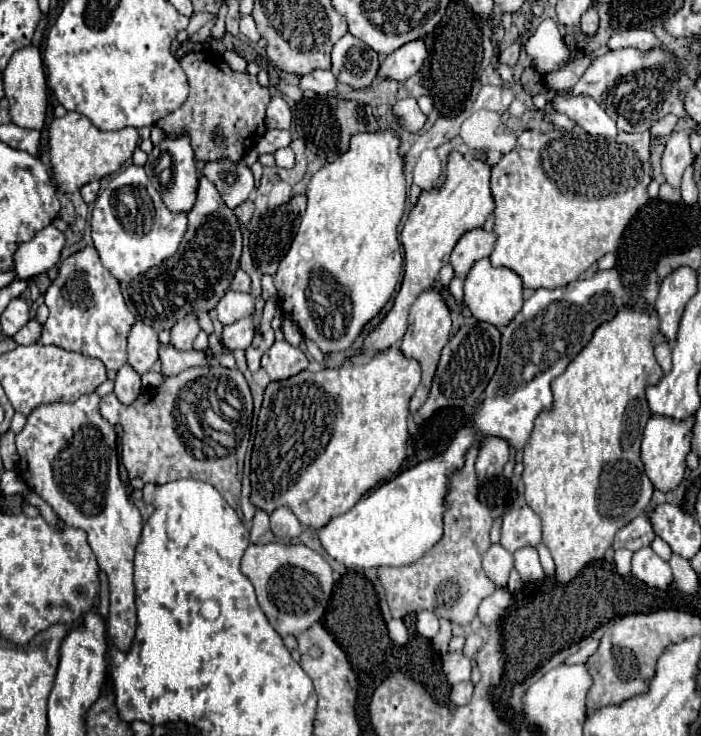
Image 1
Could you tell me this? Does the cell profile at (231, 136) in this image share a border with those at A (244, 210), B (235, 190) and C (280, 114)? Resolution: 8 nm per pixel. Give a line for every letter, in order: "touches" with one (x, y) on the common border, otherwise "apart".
A: apart
B: touches (222, 159)
C: touches (265, 113)

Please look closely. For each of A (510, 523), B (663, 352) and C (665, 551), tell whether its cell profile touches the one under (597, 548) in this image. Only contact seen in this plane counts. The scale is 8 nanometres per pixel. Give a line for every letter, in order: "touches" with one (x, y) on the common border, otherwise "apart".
A: touches (538, 516)
B: touches (657, 362)
C: apart

